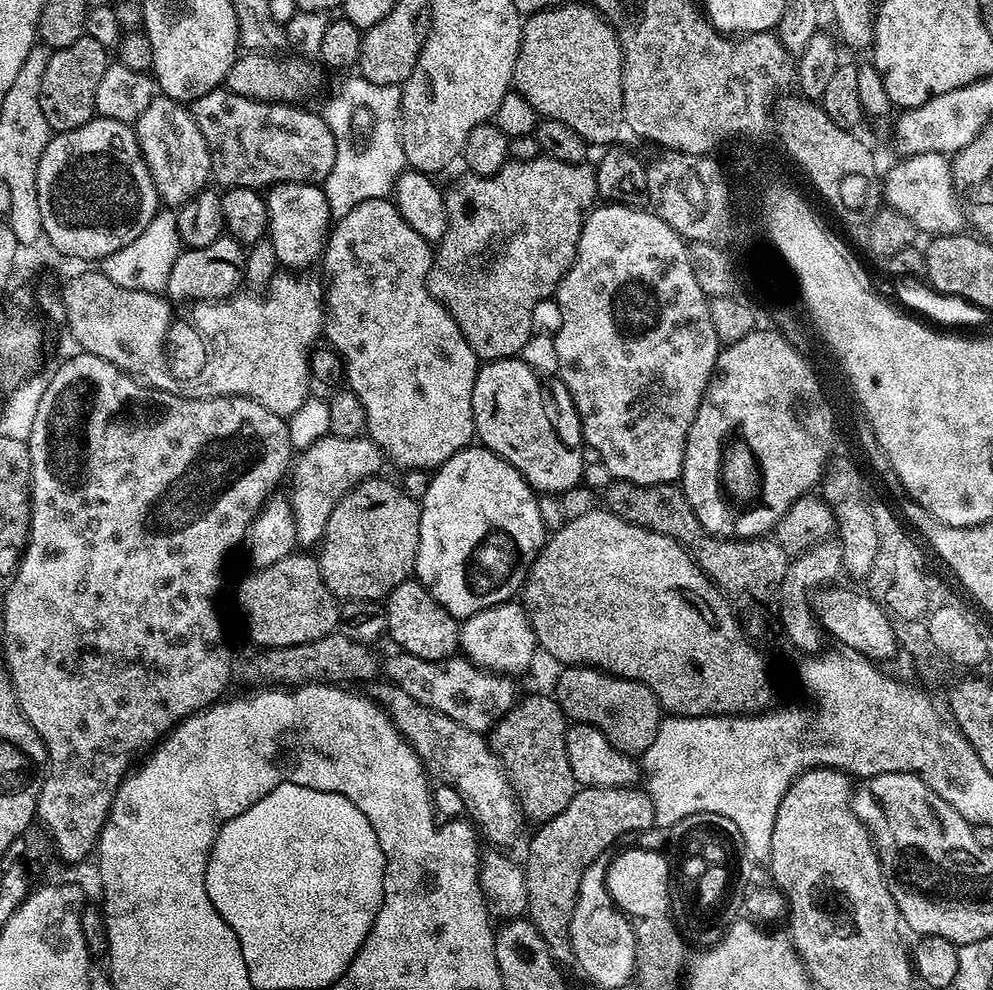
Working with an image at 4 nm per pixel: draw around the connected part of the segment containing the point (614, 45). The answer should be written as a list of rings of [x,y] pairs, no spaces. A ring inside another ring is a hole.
[[[564,2],[559,8],[545,8],[542,12],[533,12],[523,21],[512,82],[515,91],[520,92],[522,98],[526,98],[526,102],[530,102],[530,106],[534,106],[534,110],[541,117],[565,123],[589,145],[608,146],[619,141],[616,139],[624,128],[624,55],[616,31],[595,8],[584,4]]]

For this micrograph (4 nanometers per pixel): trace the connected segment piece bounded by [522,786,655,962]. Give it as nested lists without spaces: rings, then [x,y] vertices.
[[[643,787],[585,788],[570,798],[570,806],[554,818],[543,821],[528,844],[528,861],[522,867],[526,874],[528,895],[527,919],[542,934],[550,954],[557,961],[573,959],[570,922],[579,896],[583,872],[600,856],[605,855],[615,840],[631,832],[644,832],[655,825],[654,802]]]

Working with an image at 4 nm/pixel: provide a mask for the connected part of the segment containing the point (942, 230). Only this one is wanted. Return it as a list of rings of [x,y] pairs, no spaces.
[[[919,153],[901,159],[882,180],[882,196],[887,207],[914,222],[917,233],[933,236],[955,236],[965,227],[966,212],[952,183],[952,165],[942,153]]]

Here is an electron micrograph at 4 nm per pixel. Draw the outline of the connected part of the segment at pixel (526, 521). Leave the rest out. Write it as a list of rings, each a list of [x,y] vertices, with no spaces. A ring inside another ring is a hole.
[[[469,446],[463,448],[458,454],[451,456],[445,464],[440,465],[431,473],[430,490],[426,490],[426,498],[419,501],[420,505],[420,541],[416,555],[416,571],[419,583],[427,588],[428,593],[440,603],[444,609],[457,618],[467,618],[478,611],[486,610],[504,601],[511,601],[515,592],[525,587],[528,572],[536,560],[536,555],[544,547],[546,529],[540,513],[540,501],[537,493],[524,480],[524,475],[514,466],[510,466],[501,456],[495,456],[489,448],[483,446]]]

